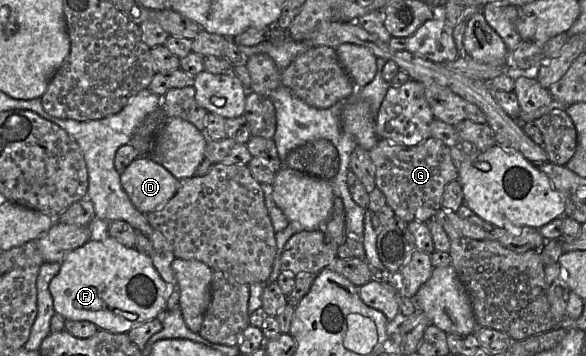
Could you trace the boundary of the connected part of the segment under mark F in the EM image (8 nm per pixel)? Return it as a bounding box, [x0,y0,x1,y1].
[49,236,166,333]

